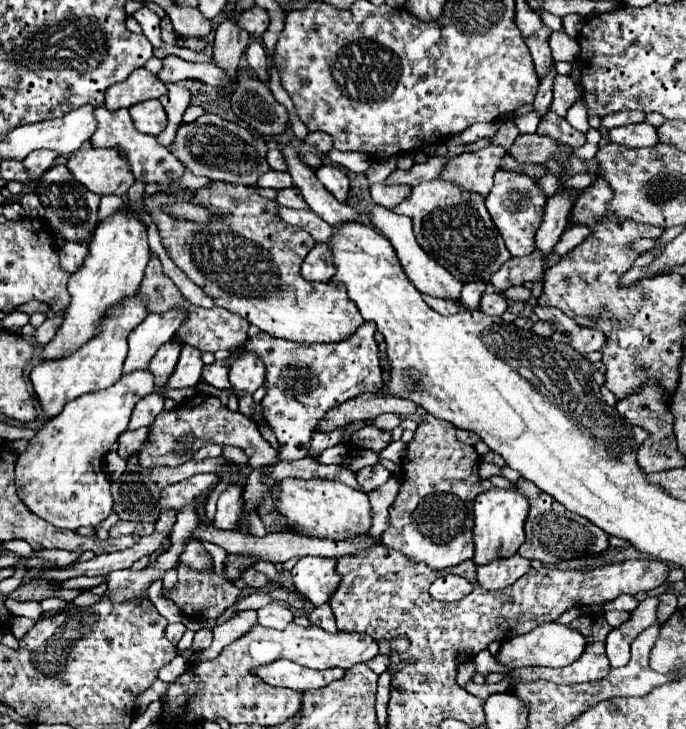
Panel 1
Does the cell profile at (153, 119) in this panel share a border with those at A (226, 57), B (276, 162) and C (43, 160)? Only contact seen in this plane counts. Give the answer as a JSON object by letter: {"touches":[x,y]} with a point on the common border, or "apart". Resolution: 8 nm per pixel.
{"A":"apart","B":"apart","C":"apart"}

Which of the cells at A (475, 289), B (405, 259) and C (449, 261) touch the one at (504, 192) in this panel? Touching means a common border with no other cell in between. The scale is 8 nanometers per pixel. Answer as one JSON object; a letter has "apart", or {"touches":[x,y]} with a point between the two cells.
{"A":"apart","B":"apart","C":{"touches":[496,229]}}

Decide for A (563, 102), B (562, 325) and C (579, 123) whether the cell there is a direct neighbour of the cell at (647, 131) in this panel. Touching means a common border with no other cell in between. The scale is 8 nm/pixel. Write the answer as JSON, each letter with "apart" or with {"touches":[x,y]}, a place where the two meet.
{"A":"apart","B":"apart","C":"apart"}

